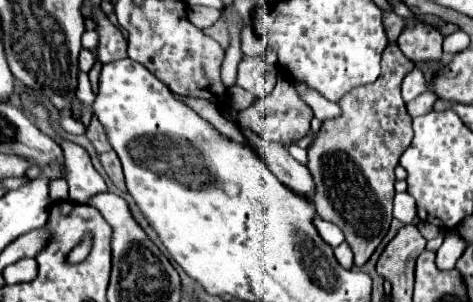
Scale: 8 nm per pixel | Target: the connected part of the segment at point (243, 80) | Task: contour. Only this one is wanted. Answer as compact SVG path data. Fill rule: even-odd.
M264 43L262 47L264 47L262 57L244 57L238 65L236 85L246 91L252 91L252 77L260 77L268 67L276 67L276 53L272 53L272 49L268 49Z

